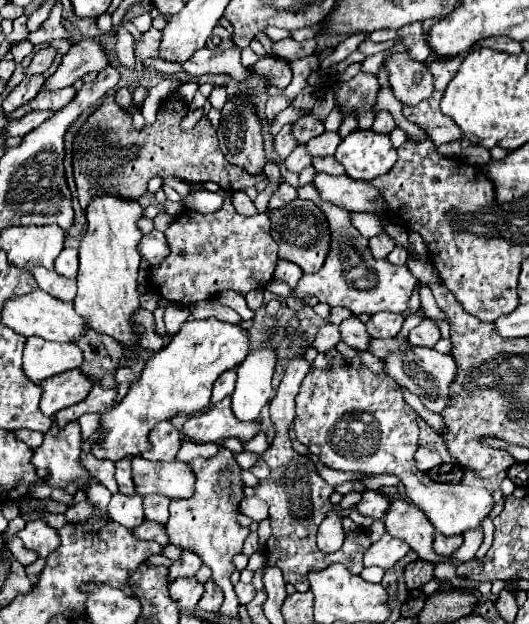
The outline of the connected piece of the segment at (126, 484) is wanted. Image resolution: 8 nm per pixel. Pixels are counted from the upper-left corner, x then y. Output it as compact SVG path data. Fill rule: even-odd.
M126 457L126 459L122 459L122 461L116 463L116 481L118 481L120 493L124 493L124 495L136 495L134 481L132 481L132 475L130 475L130 457Z

